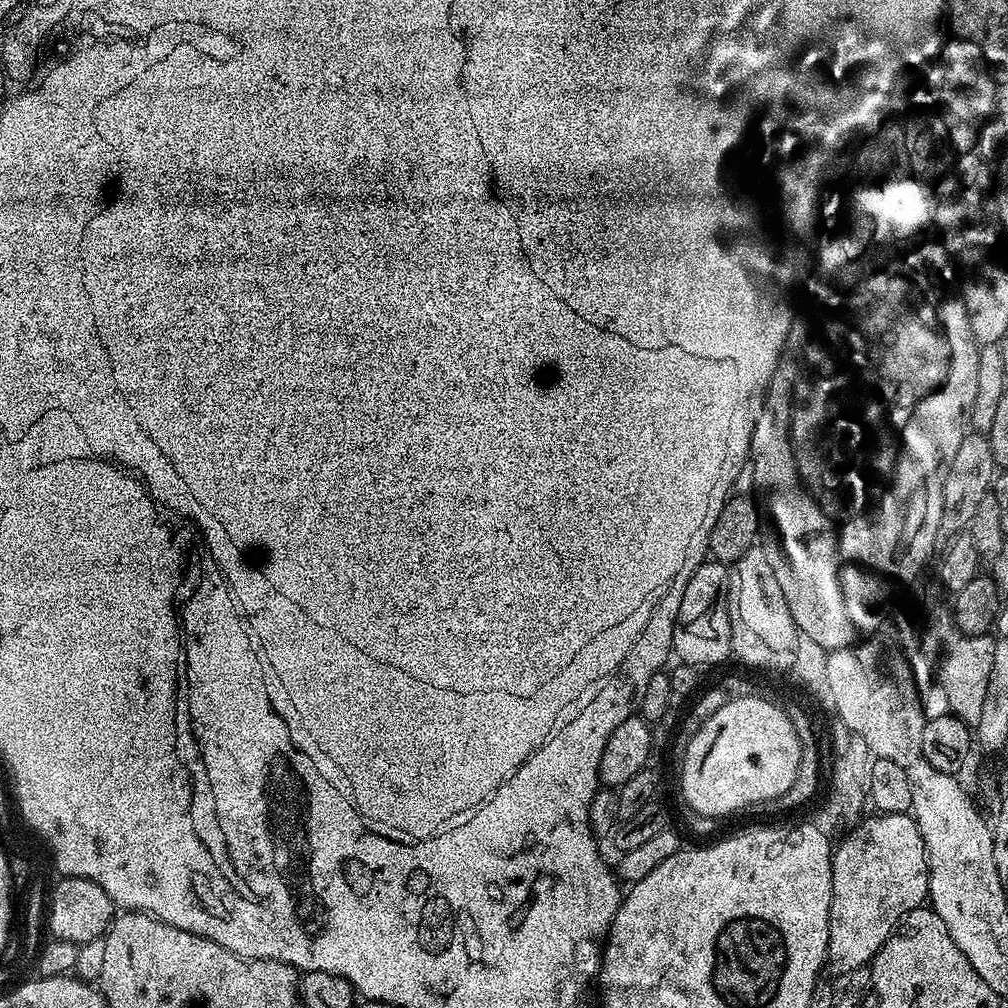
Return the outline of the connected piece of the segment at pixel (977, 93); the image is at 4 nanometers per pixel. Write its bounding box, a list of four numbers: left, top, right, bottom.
[928,38,998,153]

